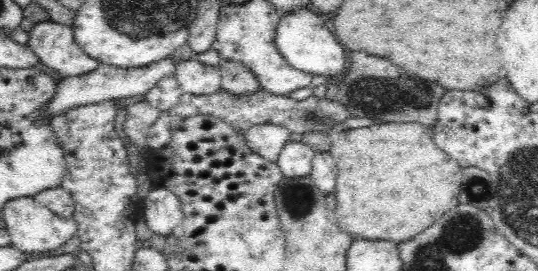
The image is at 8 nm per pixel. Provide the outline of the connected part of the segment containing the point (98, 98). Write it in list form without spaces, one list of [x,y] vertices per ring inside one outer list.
[[[173,54],[165,55],[163,59],[150,63],[147,67],[139,69],[120,69],[115,65],[99,64],[97,69],[81,76],[67,76],[58,82],[53,97],[47,99],[37,111],[39,120],[49,120],[63,115],[66,111],[76,107],[83,107],[89,104],[98,104],[102,101],[121,99],[125,97],[146,96],[153,89],[158,81],[164,77],[174,76],[177,69],[177,60]]]

